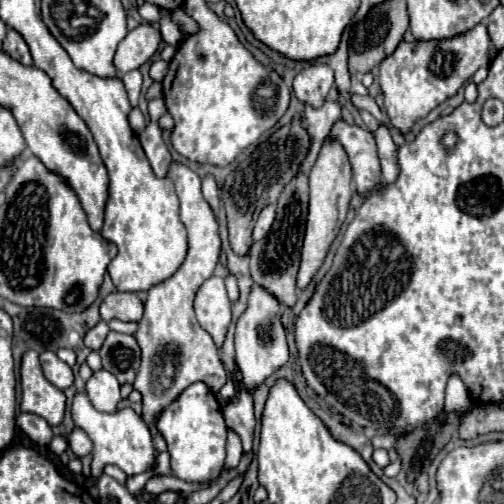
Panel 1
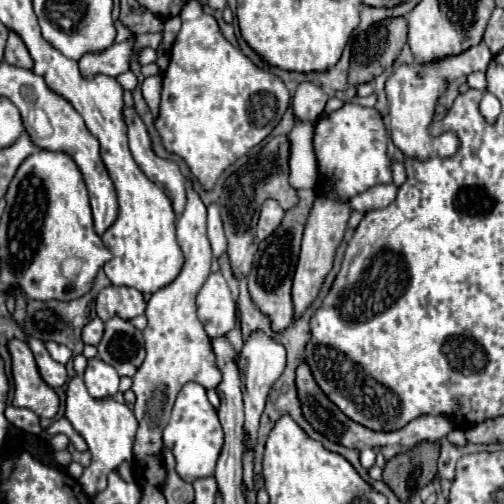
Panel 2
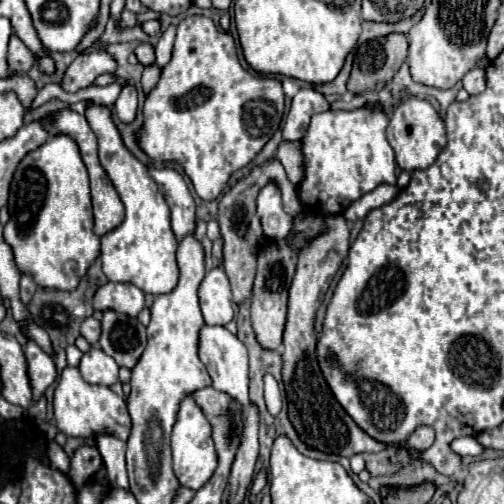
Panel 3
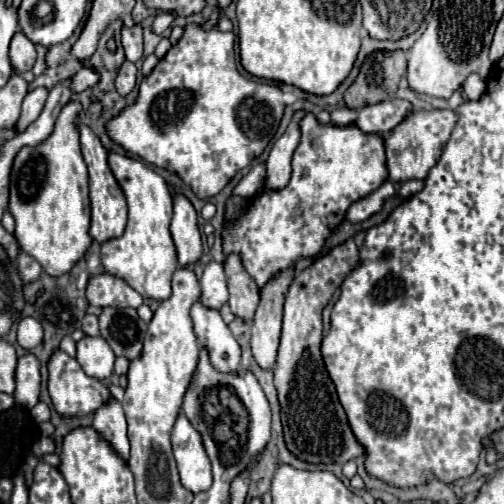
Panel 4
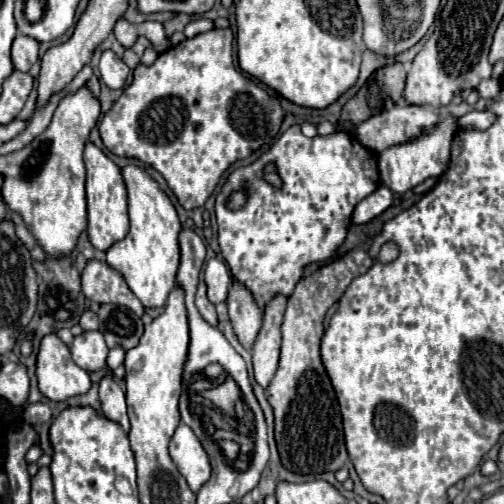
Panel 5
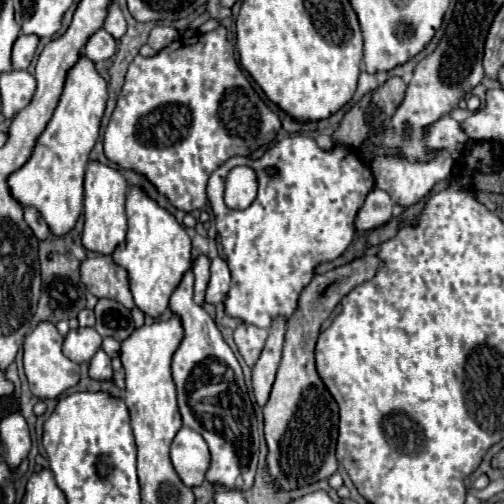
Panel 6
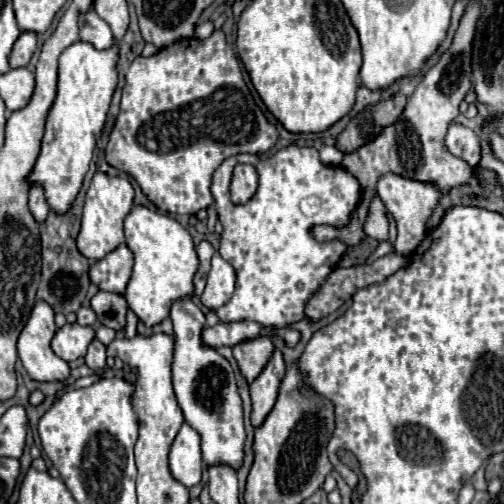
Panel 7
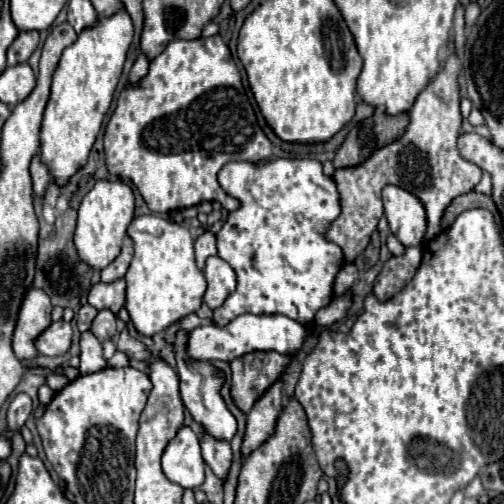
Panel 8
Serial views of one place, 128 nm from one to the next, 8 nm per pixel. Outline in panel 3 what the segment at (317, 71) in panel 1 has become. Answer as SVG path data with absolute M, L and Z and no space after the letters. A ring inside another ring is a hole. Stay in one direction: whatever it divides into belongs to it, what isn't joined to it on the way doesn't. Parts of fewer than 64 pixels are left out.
M300 88L300 92L292 98L292 106L284 124L284 140L300 140L310 124L310 118L316 112L329 109L328 100L320 92L314 88Z

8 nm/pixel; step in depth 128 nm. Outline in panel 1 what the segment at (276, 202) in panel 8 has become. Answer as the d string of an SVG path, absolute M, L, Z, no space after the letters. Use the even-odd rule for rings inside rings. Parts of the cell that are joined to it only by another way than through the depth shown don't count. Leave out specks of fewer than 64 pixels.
M338 120L332 126L330 136L338 138L350 156L356 192L366 194L376 188L380 184L380 160L374 136L354 124L346 124L344 120Z

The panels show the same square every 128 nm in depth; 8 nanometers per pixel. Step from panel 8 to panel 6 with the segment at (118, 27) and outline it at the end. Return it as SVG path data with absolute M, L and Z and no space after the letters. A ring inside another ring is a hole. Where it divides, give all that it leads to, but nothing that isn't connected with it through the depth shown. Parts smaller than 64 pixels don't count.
M80 56L72 72L68 72L64 94L48 126L38 136L32 156L22 168L8 176L10 194L20 202L20 206L34 206L54 236L68 234L82 214L84 170L90 150L94 148L100 134L100 120L104 116L106 98L108 90L104 78L98 76L94 62L90 62L86 56Z

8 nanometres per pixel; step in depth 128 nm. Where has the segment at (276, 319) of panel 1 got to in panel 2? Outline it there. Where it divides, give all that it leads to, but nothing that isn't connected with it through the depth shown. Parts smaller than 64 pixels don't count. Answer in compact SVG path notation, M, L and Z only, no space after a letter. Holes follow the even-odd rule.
M254 330L246 340L238 356L238 368L240 368L240 380L242 380L242 396L244 396L244 412L246 412L246 422L244 422L244 442L246 446L254 446L256 442L256 430L258 430L258 420L260 414L264 412L264 402L266 396L272 388L272 384L280 378L280 374L286 368L286 348L276 342L272 336L268 336L262 330Z

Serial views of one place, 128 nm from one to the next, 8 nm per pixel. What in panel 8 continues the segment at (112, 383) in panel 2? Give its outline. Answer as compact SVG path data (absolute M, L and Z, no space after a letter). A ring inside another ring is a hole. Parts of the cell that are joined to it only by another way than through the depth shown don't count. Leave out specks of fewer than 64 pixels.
M64 320L52 322L50 328L38 336L36 346L44 356L62 356L70 350L72 336L74 336L74 332L68 322L64 322Z

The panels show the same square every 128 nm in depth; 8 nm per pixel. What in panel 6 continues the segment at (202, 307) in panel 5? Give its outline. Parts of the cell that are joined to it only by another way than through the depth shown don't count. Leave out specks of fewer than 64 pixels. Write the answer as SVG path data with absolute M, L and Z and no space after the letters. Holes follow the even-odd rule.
M200 256L192 266L194 276L196 276L196 284L194 284L194 302L196 304L204 304L204 292L208 286L208 268L210 268L210 260L206 256Z

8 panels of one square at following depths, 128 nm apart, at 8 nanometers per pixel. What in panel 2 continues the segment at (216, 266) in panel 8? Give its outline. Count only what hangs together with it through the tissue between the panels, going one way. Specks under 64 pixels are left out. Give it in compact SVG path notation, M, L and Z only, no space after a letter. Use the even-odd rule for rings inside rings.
M214 272L204 282L196 298L198 318L204 324L204 330L210 338L226 336L236 324L236 302L230 294L230 288L220 272Z

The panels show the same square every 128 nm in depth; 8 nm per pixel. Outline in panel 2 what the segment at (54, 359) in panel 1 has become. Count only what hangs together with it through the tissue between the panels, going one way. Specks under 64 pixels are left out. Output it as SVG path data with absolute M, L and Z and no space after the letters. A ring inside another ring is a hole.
M28 340L32 352L34 352L34 358L36 358L36 364L38 364L38 370L40 370L40 376L44 378L44 382L52 388L58 388L62 386L66 380L68 380L68 374L66 374L66 366L56 362L44 344L40 344L40 340Z

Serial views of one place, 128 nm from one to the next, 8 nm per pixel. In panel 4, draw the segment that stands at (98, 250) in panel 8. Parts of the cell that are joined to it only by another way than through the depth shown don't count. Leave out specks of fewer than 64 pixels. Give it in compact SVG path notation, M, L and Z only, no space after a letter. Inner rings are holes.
M78 124L76 126L80 132L80 144L82 144L82 156L86 160L88 172L90 172L90 202L92 202L92 226L90 226L90 236L98 242L110 240L120 236L120 232L124 232L126 226L126 200L124 194L120 192L120 186L116 184L116 178L112 176L110 168L108 168L108 154L104 150L104 146L100 144L98 136L86 126L86 124Z

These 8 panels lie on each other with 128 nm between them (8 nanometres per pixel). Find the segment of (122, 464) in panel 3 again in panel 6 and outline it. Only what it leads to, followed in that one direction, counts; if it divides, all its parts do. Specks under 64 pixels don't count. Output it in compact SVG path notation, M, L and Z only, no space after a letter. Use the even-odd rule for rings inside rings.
M100 350L90 362L90 378L100 382L110 382L112 376L114 376L114 370L110 364L110 356L104 350Z

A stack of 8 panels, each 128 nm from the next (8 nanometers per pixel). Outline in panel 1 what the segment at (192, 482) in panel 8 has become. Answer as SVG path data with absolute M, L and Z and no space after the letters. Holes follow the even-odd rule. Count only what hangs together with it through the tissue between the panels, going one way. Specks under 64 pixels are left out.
M204 382L188 386L180 394L180 398L162 412L156 426L168 442L168 452L172 456L170 468L176 478L186 482L206 482L220 476L220 472L224 470L228 428L224 424L222 408L214 392Z

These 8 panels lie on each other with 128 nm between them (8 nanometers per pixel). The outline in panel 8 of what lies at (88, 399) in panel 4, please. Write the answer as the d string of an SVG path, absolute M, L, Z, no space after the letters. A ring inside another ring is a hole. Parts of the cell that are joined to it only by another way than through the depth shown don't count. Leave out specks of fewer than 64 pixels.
M32 288L32 292L28 292L28 296L24 298L24 308L20 308L20 316L12 340L14 354L20 360L32 360L40 354L36 348L36 338L52 324L50 312L52 312L52 304L48 296Z

